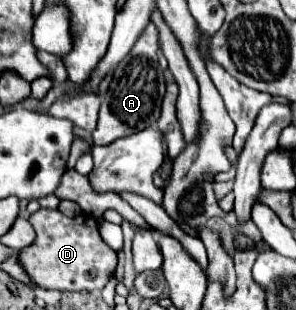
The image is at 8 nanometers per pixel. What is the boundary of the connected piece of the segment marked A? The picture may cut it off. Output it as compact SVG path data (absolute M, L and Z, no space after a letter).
M150 22L138 37L136 45L130 49L130 53L120 61L120 65L114 71L114 79L108 87L108 93L102 99L98 127L92 133L94 145L110 145L120 137L138 133L158 121L164 97L164 77L156 53L158 53L156 27Z

